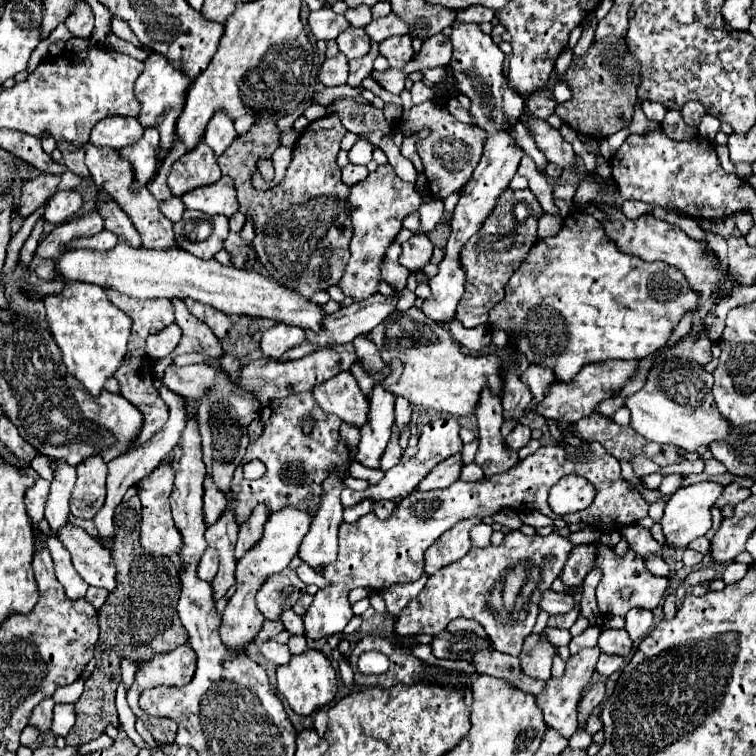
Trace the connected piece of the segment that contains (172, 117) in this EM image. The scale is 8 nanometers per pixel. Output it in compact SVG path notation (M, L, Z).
M150 54L144 62L144 72L140 74L140 78L136 80L134 92L136 98L140 100L140 114L138 114L138 122L142 124L142 128L156 128L160 132L160 154L158 158L166 158L172 142L176 140L176 118L180 116L180 106L184 106L184 94L190 86L188 78L184 78L184 74L180 74L180 70L176 70L166 58L160 58L160 54Z

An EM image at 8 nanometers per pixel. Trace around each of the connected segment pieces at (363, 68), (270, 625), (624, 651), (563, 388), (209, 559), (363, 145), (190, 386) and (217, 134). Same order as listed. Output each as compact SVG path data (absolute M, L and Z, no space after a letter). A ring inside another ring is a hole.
M372 44L372 50L370 54L366 54L364 58L358 58L358 60L352 60L350 62L350 76L348 76L348 84L350 86L360 86L362 80L372 72L372 62L376 60L378 56L378 44Z
M266 620L264 626L262 626L262 630L260 630L260 634L256 636L256 644L262 644L262 642L270 640L272 636L280 634L282 630L284 630L284 626L282 626L280 620Z
M624 628L622 630L602 630L600 640L598 640L600 650L602 650L602 644L604 644L604 654L628 656L632 652L632 640Z
M604 360L604 362L594 362L594 364L586 364L574 378L572 382L554 382L548 390L548 394L544 396L542 402L538 402L532 412L540 414L544 418L552 418L556 422L562 424L574 424L580 418L588 416L594 412L594 408L598 406L600 400L606 400L612 396L612 392L618 392L620 388L626 386L628 378L634 376L638 362L622 362L622 360Z
M208 548L200 560L200 566L198 566L198 576L204 578L206 582L212 582L212 578L216 576L218 572L218 552L214 548Z
M356 140L356 144L350 148L348 152L348 158L352 164L362 164L366 166L370 160L372 160L372 152L374 152L374 146L366 140Z
M192 364L192 366L166 366L162 374L162 382L168 390L174 394L180 394L186 400L196 400L208 386L212 386L212 378L216 376L216 370L204 364Z
M218 110L206 126L204 142L214 150L216 156L220 156L222 150L226 150L234 138L236 138L236 130L232 126L232 120L226 116L226 112Z

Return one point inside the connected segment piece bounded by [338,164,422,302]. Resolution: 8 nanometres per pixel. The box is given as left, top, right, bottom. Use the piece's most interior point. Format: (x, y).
(378, 205)

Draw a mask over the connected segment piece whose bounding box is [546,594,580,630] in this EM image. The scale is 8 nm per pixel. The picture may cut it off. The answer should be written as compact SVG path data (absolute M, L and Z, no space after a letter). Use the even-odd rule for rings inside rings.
M574 594L574 600L576 600L576 604L574 604L574 608L572 608L570 612L550 616L546 626L548 626L548 628L566 628L566 630L568 630L568 628L576 622L576 618L578 618L578 614L580 614L580 594Z

